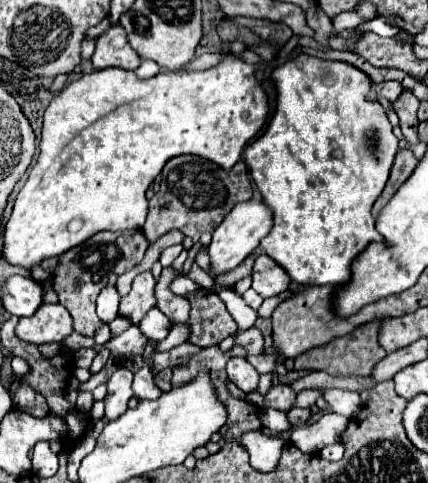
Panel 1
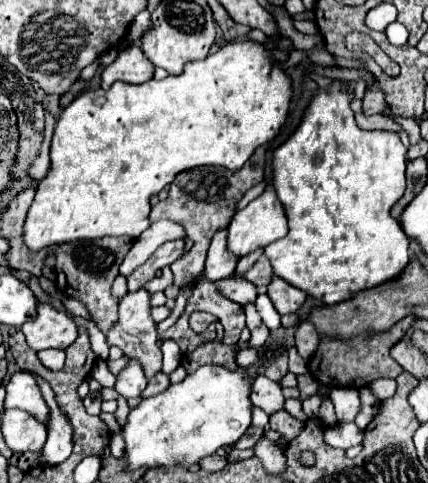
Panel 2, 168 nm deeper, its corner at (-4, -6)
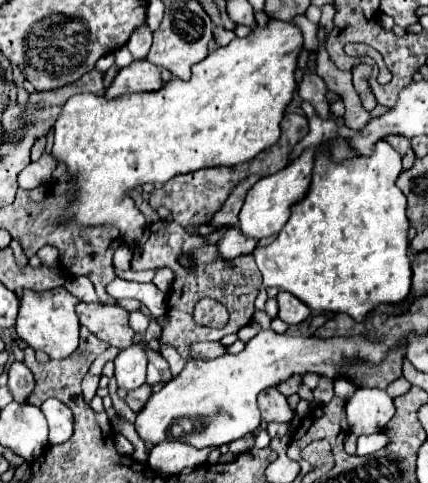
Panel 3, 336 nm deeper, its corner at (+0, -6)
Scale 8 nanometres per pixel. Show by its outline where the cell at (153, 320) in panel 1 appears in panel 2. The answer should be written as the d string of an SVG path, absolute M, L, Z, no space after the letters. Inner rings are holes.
M165 340L161 344L161 350L163 350L163 372L169 376L181 362L181 352L179 352L179 346Z

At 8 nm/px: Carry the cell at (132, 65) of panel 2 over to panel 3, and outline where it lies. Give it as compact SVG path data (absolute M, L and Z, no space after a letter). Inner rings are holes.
M133 60L129 66L117 72L115 80L105 90L105 98L115 98L127 92L151 92L159 90L161 86L161 72L155 64L149 64L147 60Z

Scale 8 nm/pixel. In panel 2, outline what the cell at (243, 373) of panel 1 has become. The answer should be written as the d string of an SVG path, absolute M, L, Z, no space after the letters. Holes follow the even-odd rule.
M259 374L253 382L253 388L251 388L251 402L261 408L267 416L283 410L283 402L285 402L285 396L281 392L281 386L273 380L269 380L267 376Z

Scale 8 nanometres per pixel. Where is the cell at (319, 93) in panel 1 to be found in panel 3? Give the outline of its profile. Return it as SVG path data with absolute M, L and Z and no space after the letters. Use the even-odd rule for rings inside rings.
M335 136L323 142L315 152L315 164L311 174L311 186L303 200L291 206L291 218L277 234L277 238L265 246L255 248L253 256L263 274L263 286L277 286L295 294L313 312L345 312L357 322L373 310L377 304L401 302L411 288L411 260L405 216L405 196L395 188L395 180L401 174L401 154L385 140L373 146L369 156L353 156L343 162L335 162L329 156L329 144L341 140Z

